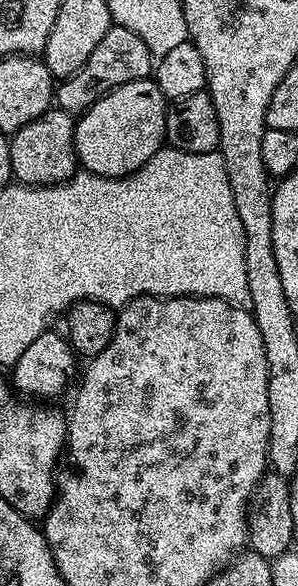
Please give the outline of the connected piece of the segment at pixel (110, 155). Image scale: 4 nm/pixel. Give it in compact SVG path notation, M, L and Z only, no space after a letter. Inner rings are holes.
M142 78L136 82L121 84L116 88L116 90L110 90L110 92L108 92L105 97L97 99L96 102L93 103L93 105L91 105L91 107L88 108L83 114L78 115L77 121L75 123L75 157L77 159L78 165L82 167L82 169L88 174L96 174L97 176L105 176L106 178L124 178L126 174L137 172L164 145L167 136L168 109L168 99L163 97L161 88L151 78Z

